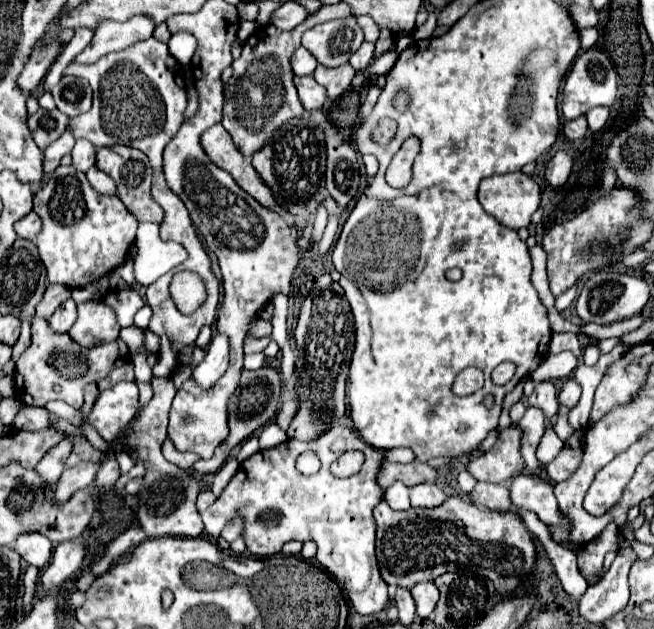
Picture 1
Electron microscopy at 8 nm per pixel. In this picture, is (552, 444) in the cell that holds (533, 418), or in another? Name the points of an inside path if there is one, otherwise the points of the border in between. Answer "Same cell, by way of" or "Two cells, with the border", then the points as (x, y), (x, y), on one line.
Two cells, with the border (540, 462), (537, 459), (536, 452), (539, 443), (541, 442), (543, 435), (545, 434), (545, 429), (548, 424)

